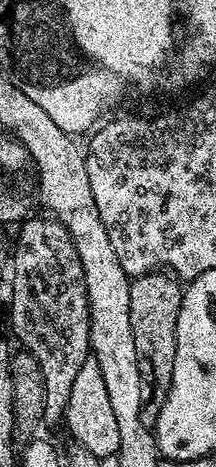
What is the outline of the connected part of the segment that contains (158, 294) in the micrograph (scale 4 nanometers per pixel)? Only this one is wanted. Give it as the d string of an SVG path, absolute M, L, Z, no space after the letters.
M166 271L145 273L130 282L132 339L136 339L136 359L140 363L142 418L151 427L158 422L160 407L164 407L172 383L172 363L176 363L176 323L183 292L179 278Z

